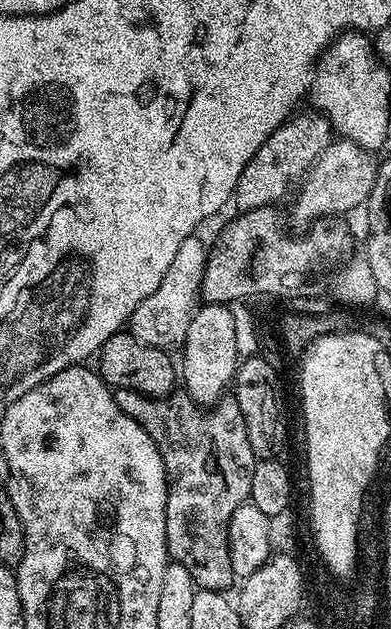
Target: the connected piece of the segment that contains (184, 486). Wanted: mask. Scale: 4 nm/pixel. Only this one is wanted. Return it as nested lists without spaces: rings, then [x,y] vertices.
[[[126,387],[113,391],[119,409],[147,432],[163,457],[169,486],[165,536],[170,560],[183,565],[200,590],[228,592],[235,582],[229,553],[229,522],[239,505],[250,502],[255,456],[236,399],[222,397],[212,409],[206,409],[194,403],[188,394],[177,394],[150,397]]]

